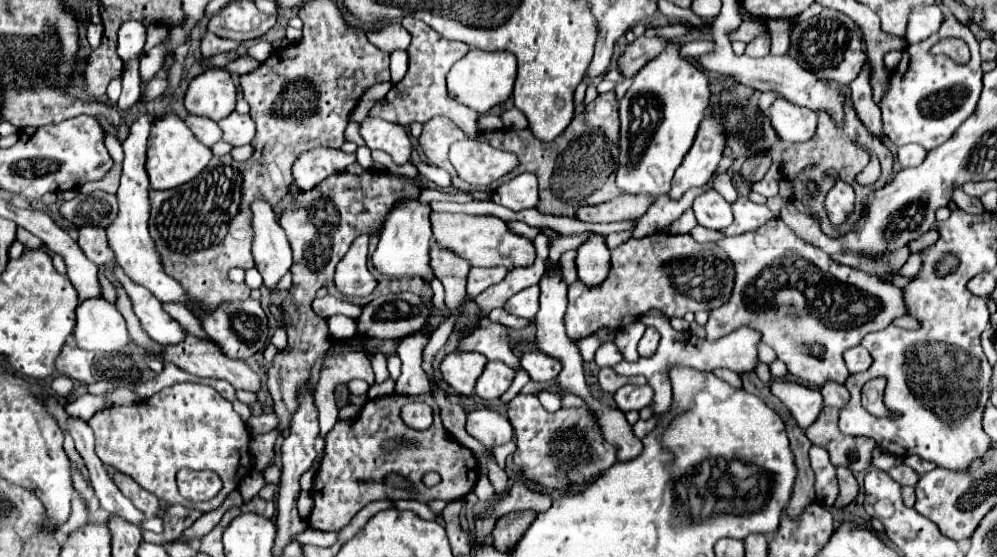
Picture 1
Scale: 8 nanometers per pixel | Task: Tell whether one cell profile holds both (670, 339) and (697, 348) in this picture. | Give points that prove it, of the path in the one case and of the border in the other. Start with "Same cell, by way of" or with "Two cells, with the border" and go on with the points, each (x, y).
Same cell, by way of (670, 350)

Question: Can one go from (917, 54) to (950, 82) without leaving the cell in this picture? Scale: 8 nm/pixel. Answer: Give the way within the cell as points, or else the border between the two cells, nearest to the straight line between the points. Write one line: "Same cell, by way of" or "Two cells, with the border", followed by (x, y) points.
Same cell, by way of (946, 82)

